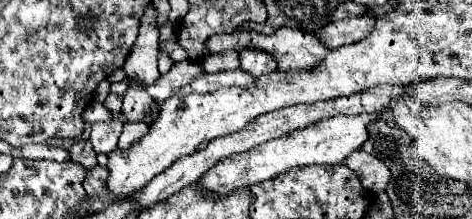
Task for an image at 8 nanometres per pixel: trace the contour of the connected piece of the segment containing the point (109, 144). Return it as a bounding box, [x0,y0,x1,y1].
[91,121,123,153]

